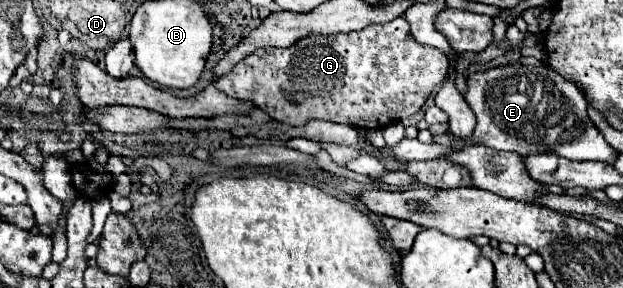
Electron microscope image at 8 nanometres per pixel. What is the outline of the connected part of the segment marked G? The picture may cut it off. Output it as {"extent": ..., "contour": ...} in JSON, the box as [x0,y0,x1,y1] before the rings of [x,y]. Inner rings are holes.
{"extent":[214,16,448,130],"contour":[[[398,16],[388,24],[370,24],[364,30],[350,34],[306,36],[290,48],[260,48],[238,62],[226,76],[218,78],[214,86],[230,98],[252,102],[274,120],[290,126],[304,126],[308,120],[328,120],[370,130],[386,128],[392,122],[416,114],[434,88],[446,80],[448,68],[448,56],[438,48],[418,44],[410,36],[410,24],[406,18]],[[286,94],[292,96],[292,102],[286,98]]]}

